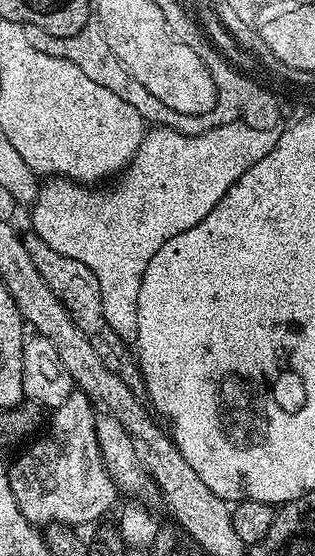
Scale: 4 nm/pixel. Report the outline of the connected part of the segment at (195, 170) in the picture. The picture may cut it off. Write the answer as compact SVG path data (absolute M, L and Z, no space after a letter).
M244 122L218 125L198 135L184 135L170 127L154 126L139 145L135 157L120 176L121 184L114 191L97 191L101 189L88 189L69 181L46 182L49 184L38 190L37 199L31 205L33 227L49 251L63 253L63 257L71 257L95 273L107 325L111 325L125 343L132 344L139 333L139 285L143 285L143 273L147 273L151 257L155 257L171 237L191 229L191 225L199 225L199 221L219 205L223 193L227 193L255 161L267 157L267 153L275 149L280 136L277 127L255 129Z

